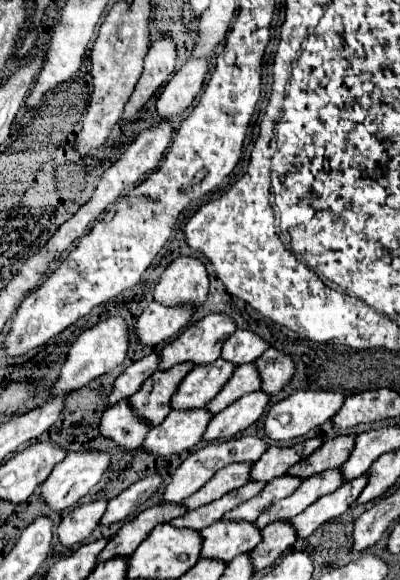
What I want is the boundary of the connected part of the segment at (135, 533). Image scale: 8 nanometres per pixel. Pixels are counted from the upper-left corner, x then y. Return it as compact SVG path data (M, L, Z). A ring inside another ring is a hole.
M162 502L154 508L140 512L134 520L126 522L120 528L120 532L108 542L108 546L98 556L98 564L106 562L114 556L130 556L140 546L140 542L154 530L154 526L158 526L162 522L170 522L176 516L184 516L186 512L188 512L186 506L174 504L174 502Z

